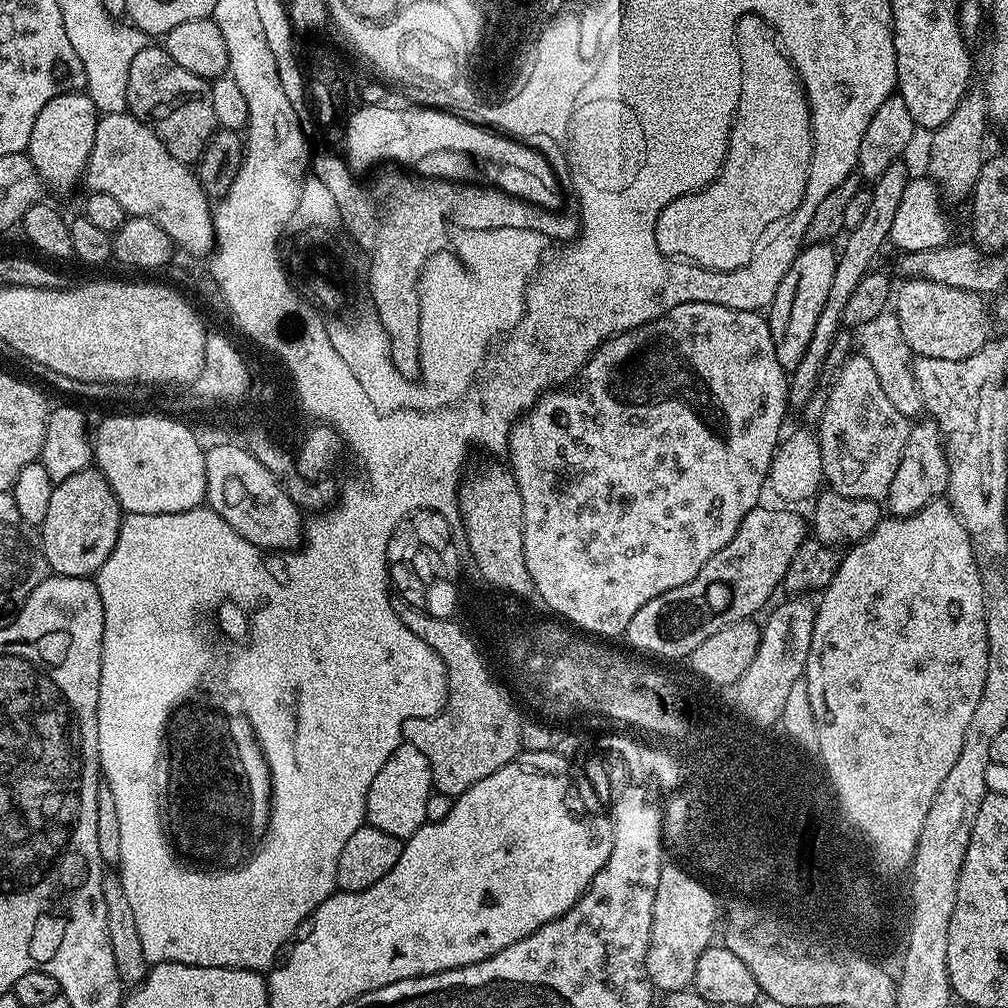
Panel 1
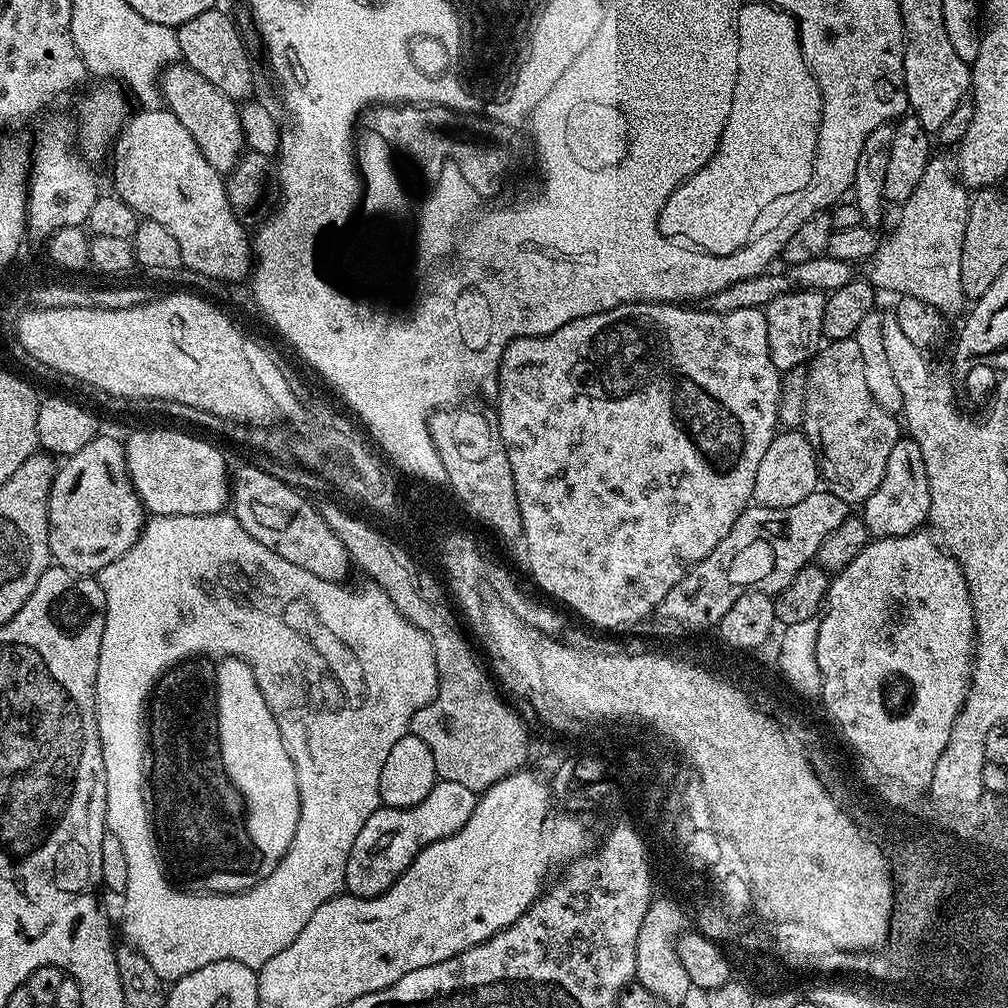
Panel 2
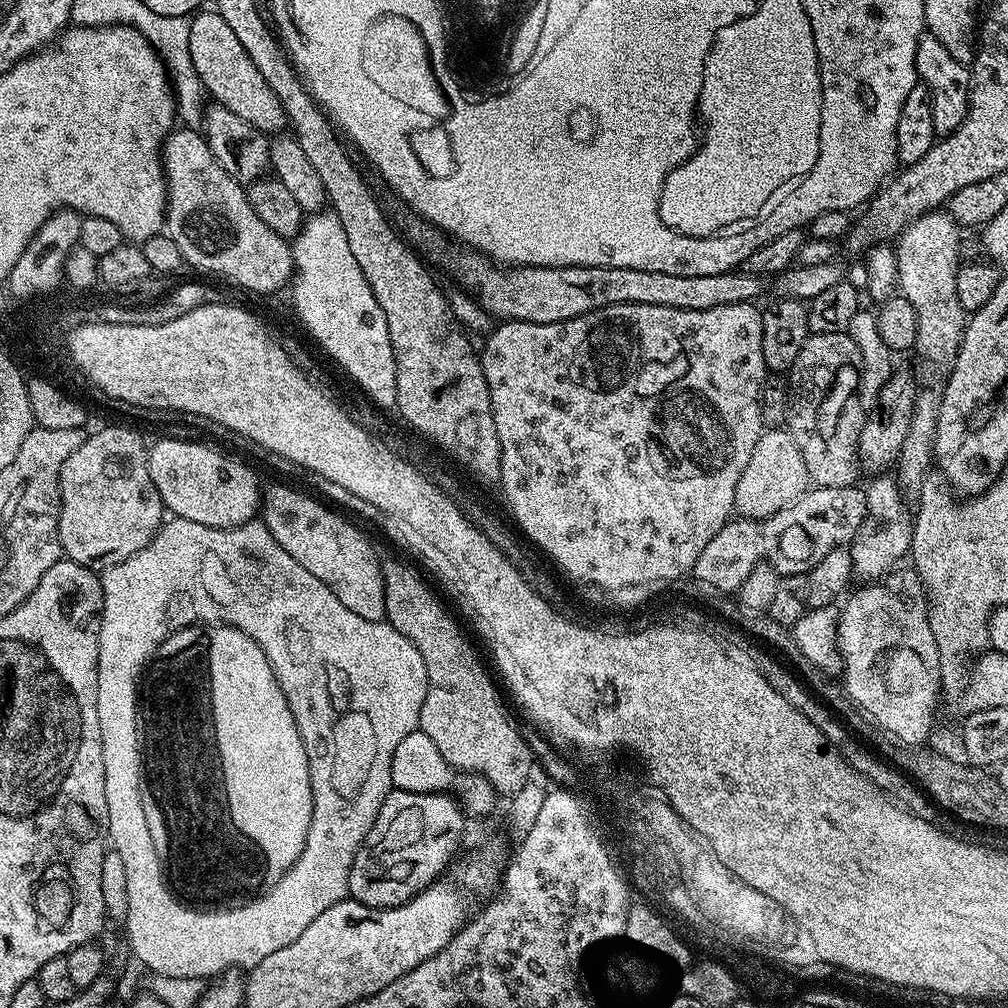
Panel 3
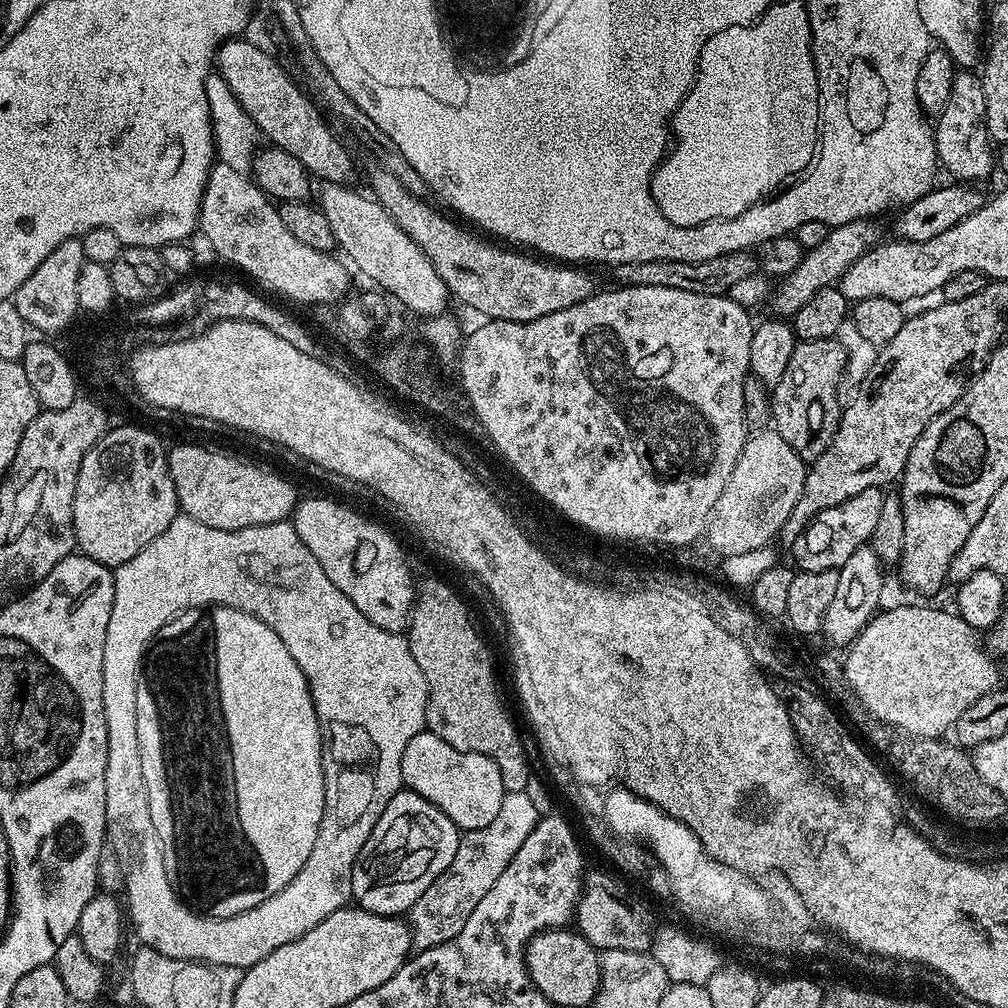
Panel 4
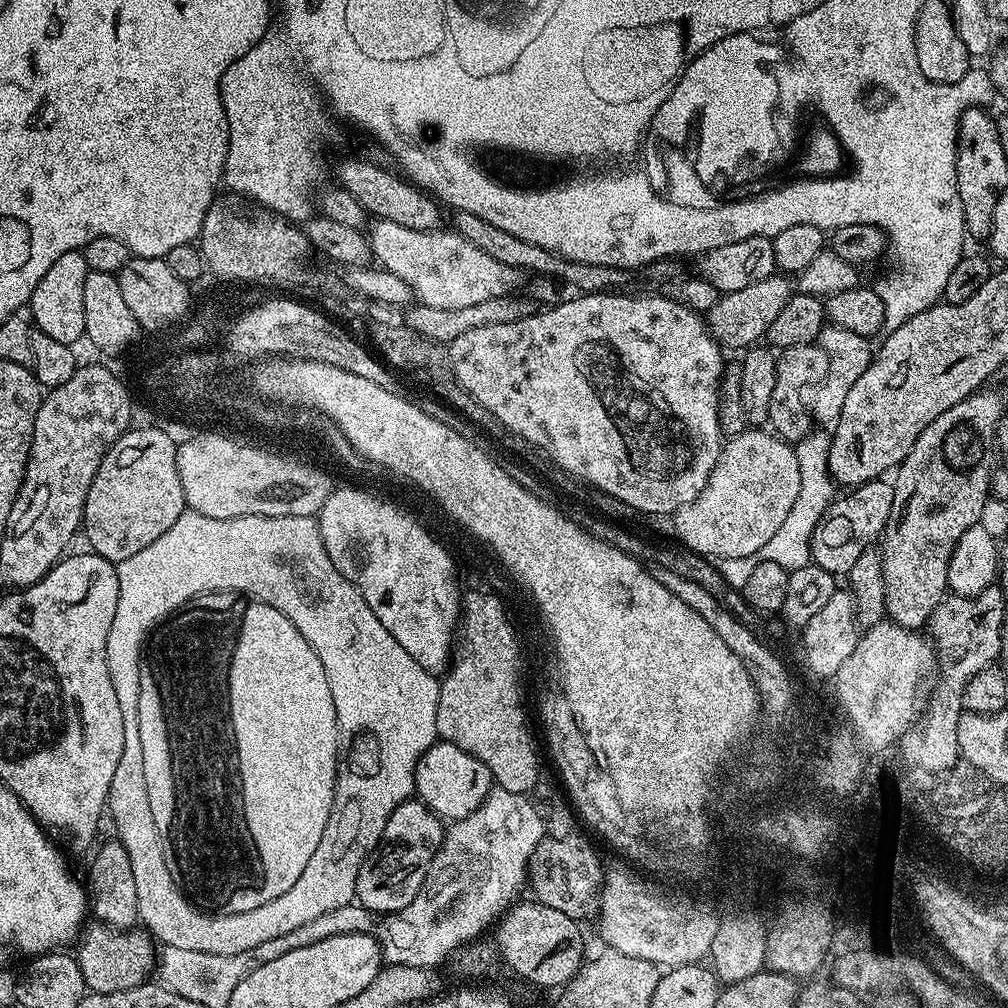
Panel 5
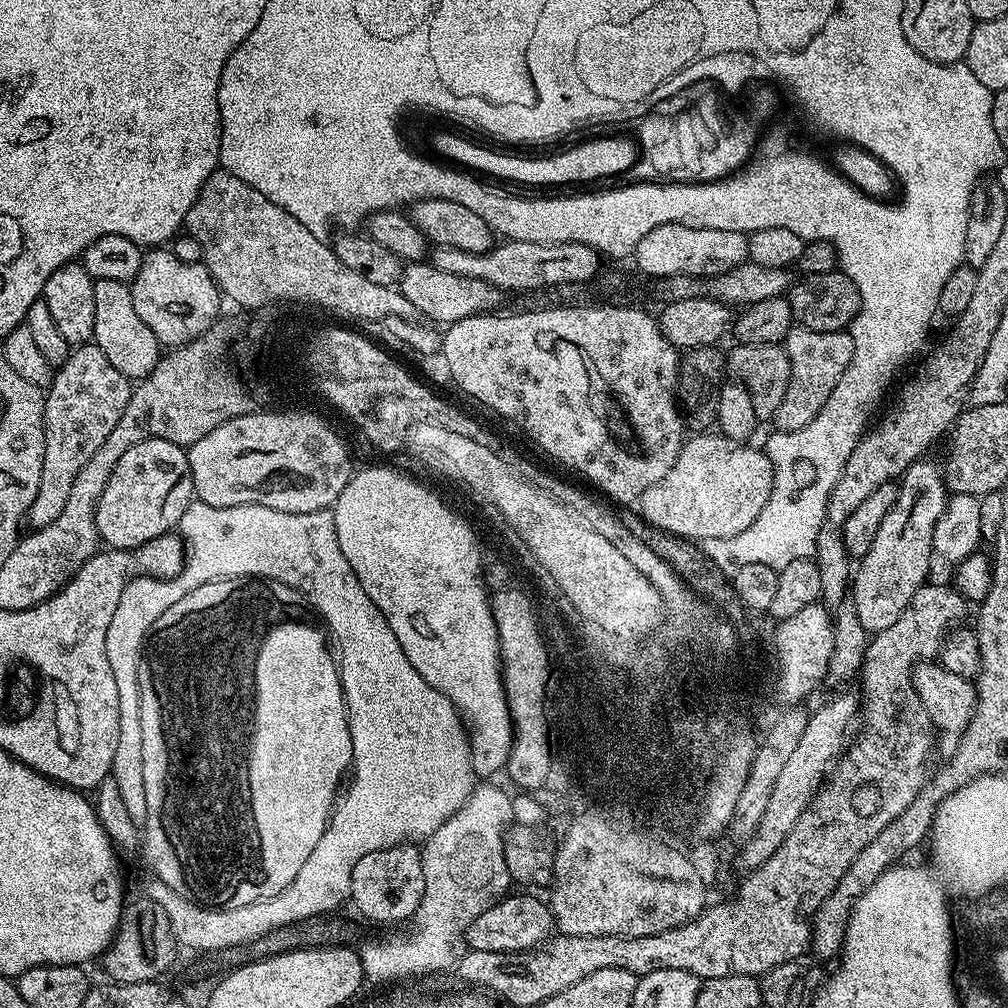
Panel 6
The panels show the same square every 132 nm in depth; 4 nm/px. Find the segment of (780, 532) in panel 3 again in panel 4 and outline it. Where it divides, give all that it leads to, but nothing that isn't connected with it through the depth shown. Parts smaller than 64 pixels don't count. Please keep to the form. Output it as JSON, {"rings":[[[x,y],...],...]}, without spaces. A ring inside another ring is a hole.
{"rings":[[[879,488],[862,490],[862,494],[854,494],[846,502],[830,506],[830,510],[822,510],[813,516],[794,545],[797,564],[795,567],[802,572],[843,568],[846,558],[850,558],[854,550],[865,547],[871,541],[884,498],[885,493]]]}

